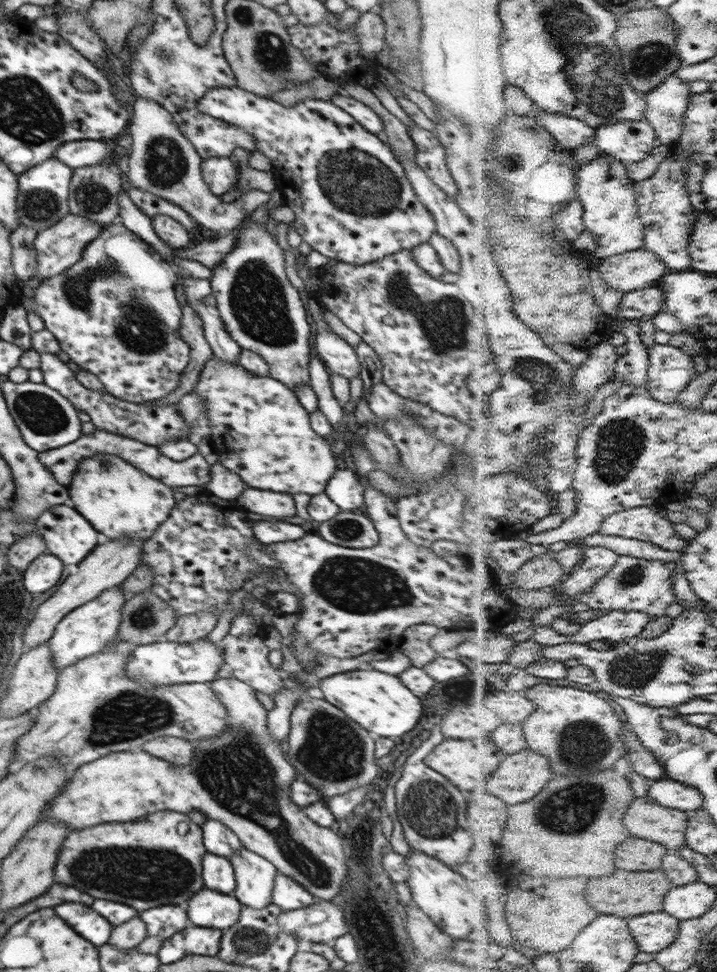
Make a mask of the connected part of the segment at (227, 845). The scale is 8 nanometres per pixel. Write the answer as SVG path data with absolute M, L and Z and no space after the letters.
M210 818L202 824L203 843L208 853L214 853L229 859L242 849L240 839L222 822Z

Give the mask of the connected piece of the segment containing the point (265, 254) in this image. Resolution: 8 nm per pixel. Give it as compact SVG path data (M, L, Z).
M246 218L236 235L236 244L232 251L226 253L222 262L212 269L211 293L216 298L216 312L224 321L230 337L240 345L259 354L269 366L270 378L279 380L288 388L296 388L310 384L308 362L310 362L310 324L306 315L305 298L290 283L284 268L284 249L278 245L274 235L268 233L266 227L258 225Z

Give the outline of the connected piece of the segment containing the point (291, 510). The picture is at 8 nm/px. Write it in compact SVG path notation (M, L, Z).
M246 488L236 500L247 512L256 512L268 518L286 518L296 514L294 498L286 492L262 492L258 488Z

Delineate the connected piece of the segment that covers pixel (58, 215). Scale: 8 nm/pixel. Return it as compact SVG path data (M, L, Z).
M52 156L50 159L33 166L30 170L17 175L18 198L16 205L18 205L18 210L16 213L18 213L22 226L34 228L40 232L53 226L70 212L68 199L72 172L73 168Z

